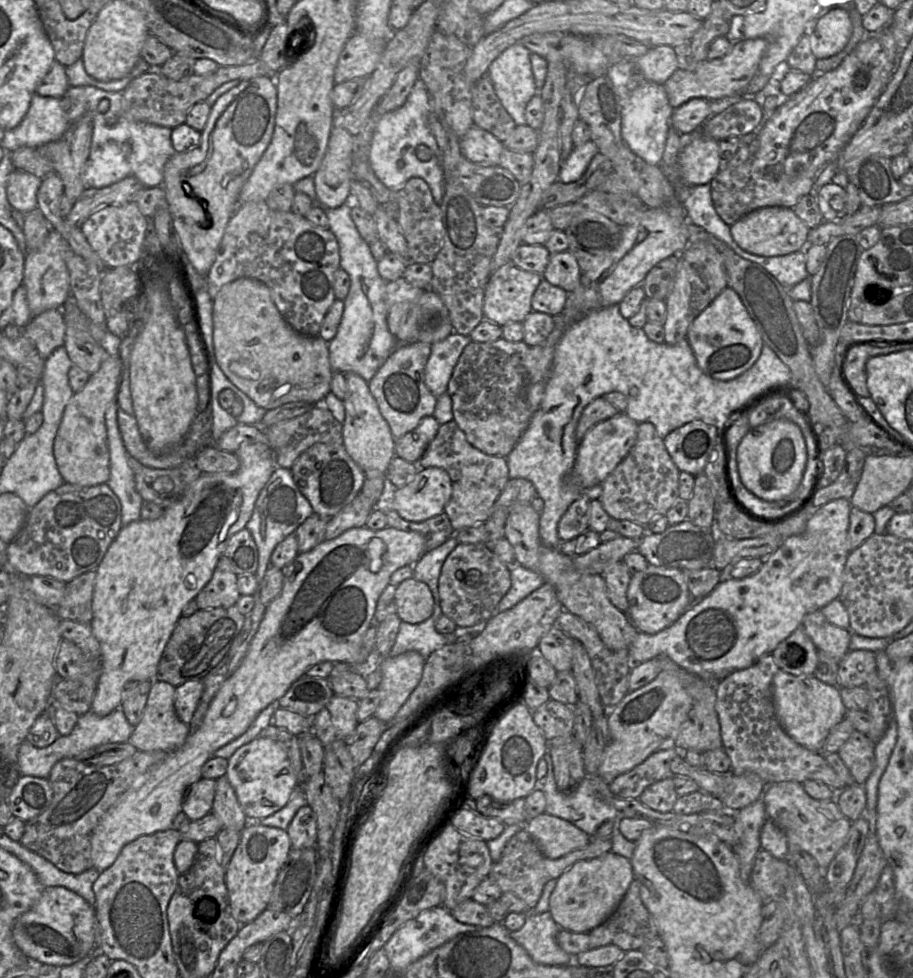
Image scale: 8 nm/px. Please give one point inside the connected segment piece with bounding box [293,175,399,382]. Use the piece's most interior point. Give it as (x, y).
(363, 342)

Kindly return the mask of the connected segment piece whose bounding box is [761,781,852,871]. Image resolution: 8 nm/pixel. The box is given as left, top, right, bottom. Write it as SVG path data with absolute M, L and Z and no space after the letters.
M796 781L767 785L761 799L768 818L784 831L789 844L808 852L818 866L826 871L837 852L846 843L852 823L840 811L835 799L814 799L805 791L804 786Z

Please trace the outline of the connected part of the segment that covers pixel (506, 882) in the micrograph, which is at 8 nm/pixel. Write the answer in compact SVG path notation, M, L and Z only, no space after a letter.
M525 830L518 831L506 844L499 861L492 864L489 876L499 885L502 892L512 892L531 909L536 906L545 884L568 870L580 860L592 859L611 851L611 838L592 838L583 848L576 849L557 859L547 858L539 850L531 835Z

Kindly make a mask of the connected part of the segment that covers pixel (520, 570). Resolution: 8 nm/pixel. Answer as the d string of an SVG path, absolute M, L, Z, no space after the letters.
M520 564L510 566L510 577L511 587L499 602L496 612L512 608L545 583L544 578L539 573Z

